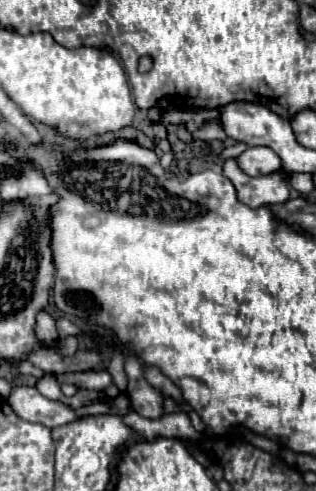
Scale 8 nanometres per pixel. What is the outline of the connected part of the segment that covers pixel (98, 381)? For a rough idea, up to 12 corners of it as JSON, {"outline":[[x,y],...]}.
{"outline":[[107,370],[65,373],[60,383],[85,390],[101,390],[113,384]]}

